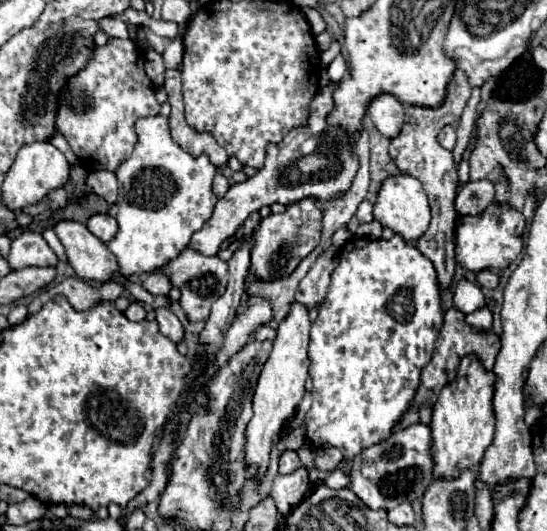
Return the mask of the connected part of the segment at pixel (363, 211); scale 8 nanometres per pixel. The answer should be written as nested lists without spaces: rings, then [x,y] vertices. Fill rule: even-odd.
[[[362,202],[360,206],[358,206],[358,210],[356,210],[356,220],[360,222],[360,224],[364,224],[364,222],[372,222],[374,220],[374,216],[372,216],[372,204],[370,202]]]

